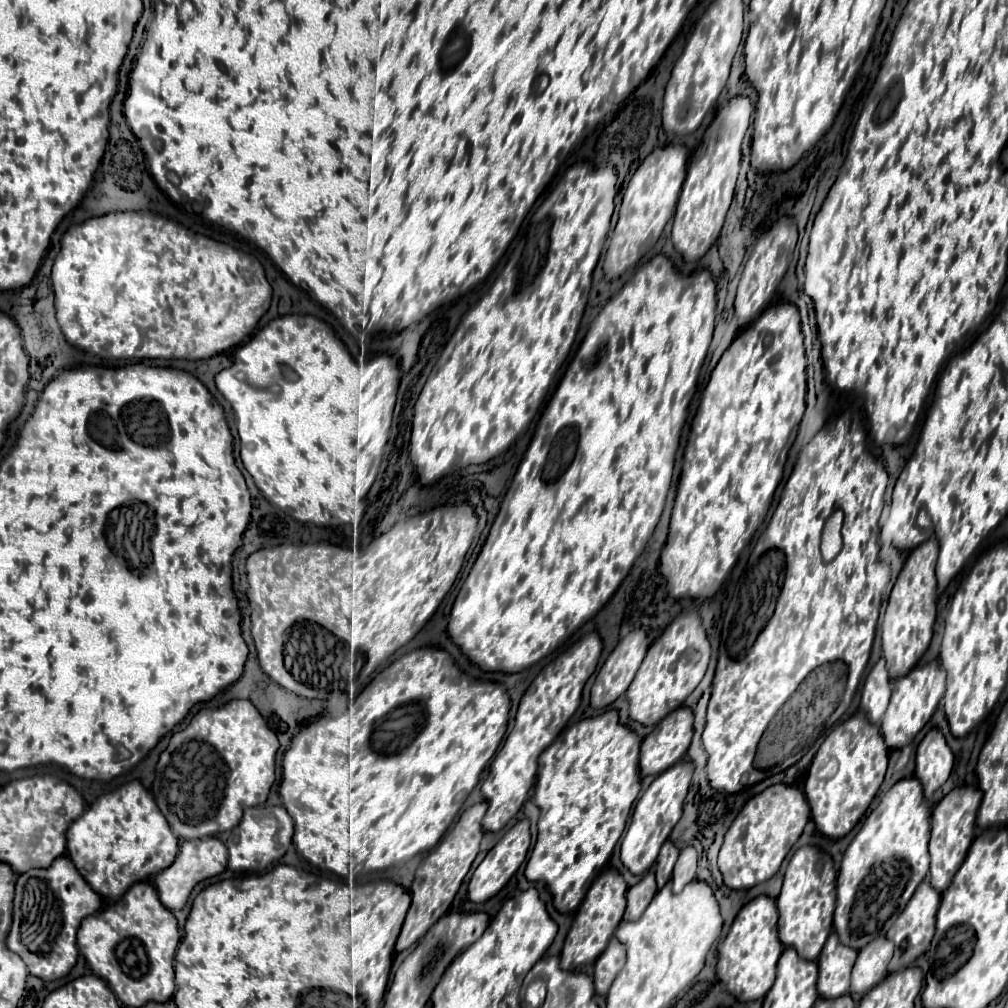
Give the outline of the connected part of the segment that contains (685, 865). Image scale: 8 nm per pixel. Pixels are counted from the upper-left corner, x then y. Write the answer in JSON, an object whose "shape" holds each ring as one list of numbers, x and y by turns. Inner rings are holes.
{"shape":[[689,845,689,847,681,849,679,859,675,863,675,869,673,869,673,889,675,889,675,893,679,893,679,889,683,889,683,885,687,881,695,879,695,869,697,869,697,851,695,851,695,847]]}

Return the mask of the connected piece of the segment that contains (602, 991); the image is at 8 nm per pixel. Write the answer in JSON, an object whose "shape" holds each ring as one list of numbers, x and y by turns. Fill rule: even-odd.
{"shape":[[611,937,607,949,595,961,595,991,599,995,607,995,613,979,623,969,623,965,625,965,625,945,617,937]]}

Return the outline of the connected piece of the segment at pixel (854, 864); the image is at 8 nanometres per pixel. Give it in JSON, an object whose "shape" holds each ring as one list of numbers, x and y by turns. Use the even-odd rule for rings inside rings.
{"shape":[[903,777,899,779,879,801,873,813,867,815,863,821,859,833,853,837,849,843,839,877,837,877,837,909,833,917,833,927,843,941,843,945,861,949,869,941,873,941,883,923,897,911,903,909,905,903,911,899,915,887,923,881,923,877,929,871,929,853,927,853,927,843,929,843,929,829,931,829,931,813,927,805,923,803,923,791,921,783,917,777]]}

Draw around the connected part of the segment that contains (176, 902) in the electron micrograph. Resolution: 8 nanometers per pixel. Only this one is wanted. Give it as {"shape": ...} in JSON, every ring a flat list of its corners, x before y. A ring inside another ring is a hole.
{"shape":[[203,837,203,839,189,839,189,841,181,841,179,845,179,853,175,857,175,861,159,871,155,877,153,877,153,885,157,887,159,891,159,899,163,901,163,905,167,905,167,909,175,911,175,909,181,909,191,893,191,889,207,879,207,877,213,877,213,875,219,875,223,873,227,867,227,847,221,839,217,837]]}

